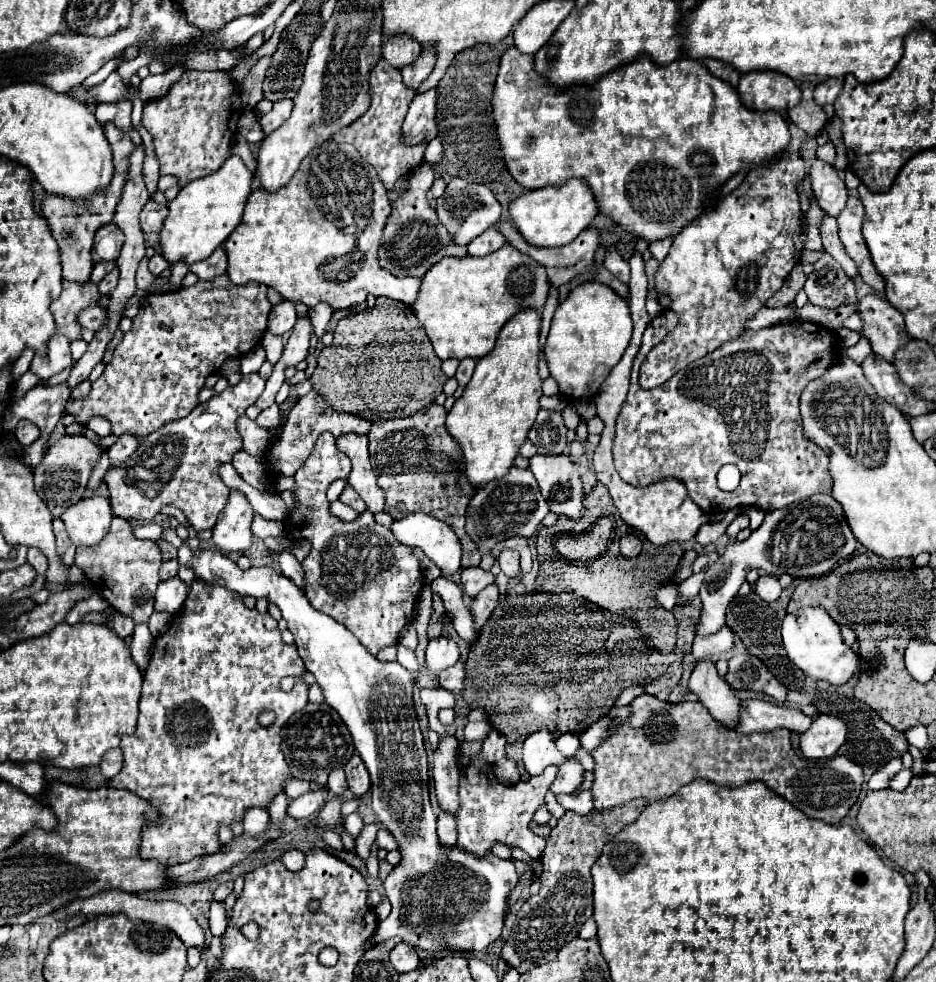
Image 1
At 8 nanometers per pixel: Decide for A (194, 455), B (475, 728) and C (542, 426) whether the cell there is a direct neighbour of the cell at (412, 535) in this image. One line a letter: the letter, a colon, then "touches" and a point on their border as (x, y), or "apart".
A: apart
B: apart
C: apart

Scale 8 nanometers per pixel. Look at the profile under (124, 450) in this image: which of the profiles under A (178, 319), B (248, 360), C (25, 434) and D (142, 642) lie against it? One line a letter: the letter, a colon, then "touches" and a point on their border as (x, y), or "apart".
A: touches (128, 433)
B: apart
C: apart
D: apart

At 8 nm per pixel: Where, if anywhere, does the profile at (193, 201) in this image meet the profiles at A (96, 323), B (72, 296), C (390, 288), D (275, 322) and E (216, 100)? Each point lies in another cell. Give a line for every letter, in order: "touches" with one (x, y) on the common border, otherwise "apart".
A: apart
B: apart
C: touches (241, 217)
D: apart
E: touches (206, 175)

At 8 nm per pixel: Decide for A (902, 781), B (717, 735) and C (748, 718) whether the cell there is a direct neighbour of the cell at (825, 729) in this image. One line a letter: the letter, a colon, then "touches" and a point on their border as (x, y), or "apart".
A: apart
B: touches (813, 759)
C: touches (808, 728)

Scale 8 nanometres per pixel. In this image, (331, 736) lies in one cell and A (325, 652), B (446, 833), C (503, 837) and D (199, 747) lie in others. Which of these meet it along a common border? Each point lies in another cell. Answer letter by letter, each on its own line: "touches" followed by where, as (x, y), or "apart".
A: touches (343, 722)
B: apart
C: apart
D: touches (281, 739)

